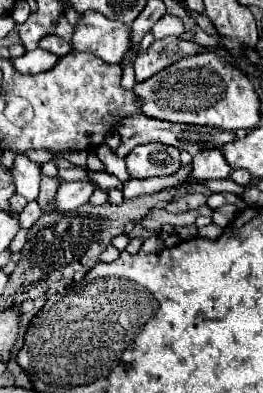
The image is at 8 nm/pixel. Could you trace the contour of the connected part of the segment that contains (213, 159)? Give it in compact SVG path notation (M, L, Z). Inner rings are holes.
M203 150L193 156L193 178L195 180L225 180L231 174L231 166L225 162L219 150Z

